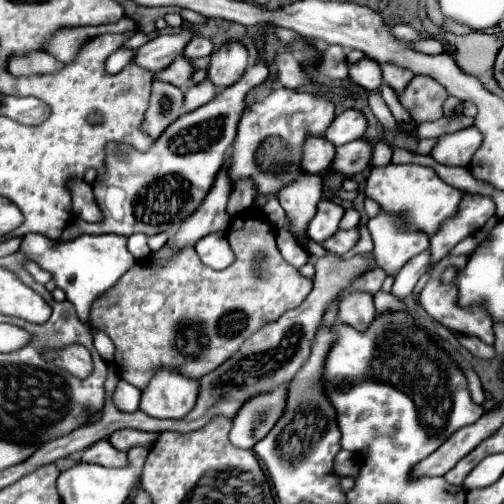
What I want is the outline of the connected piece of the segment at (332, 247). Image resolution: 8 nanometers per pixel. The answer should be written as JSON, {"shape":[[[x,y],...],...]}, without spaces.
{"shape":[[[350,228],[350,230],[338,230],[334,236],[330,236],[328,240],[322,242],[322,246],[330,252],[338,252],[338,254],[346,254],[350,248],[356,246],[360,234],[358,228]]]}

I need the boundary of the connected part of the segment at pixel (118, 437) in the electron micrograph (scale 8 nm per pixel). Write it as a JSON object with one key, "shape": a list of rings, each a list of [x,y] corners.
{"shape":[[[122,428],[122,430],[116,430],[114,434],[110,434],[110,442],[122,452],[128,452],[136,444],[150,448],[156,438],[158,438],[158,434],[150,434],[150,432],[142,432],[142,430],[134,430],[134,428]]]}

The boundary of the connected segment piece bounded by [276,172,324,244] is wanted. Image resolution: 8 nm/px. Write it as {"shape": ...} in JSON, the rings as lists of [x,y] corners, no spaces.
{"shape":[[[302,172],[292,180],[292,184],[286,184],[276,198],[280,200],[282,208],[286,210],[286,218],[292,224],[292,230],[298,234],[298,242],[304,244],[302,236],[306,232],[306,224],[316,214],[316,204],[322,198],[324,182],[318,174]]]}

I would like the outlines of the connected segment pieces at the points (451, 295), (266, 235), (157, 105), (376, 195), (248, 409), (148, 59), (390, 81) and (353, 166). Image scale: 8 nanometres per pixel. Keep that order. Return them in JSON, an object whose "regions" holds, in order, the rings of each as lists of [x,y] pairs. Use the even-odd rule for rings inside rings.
{"regions":[[[[448,254],[444,260],[440,260],[432,270],[430,270],[430,280],[428,284],[424,286],[424,290],[420,292],[420,304],[424,306],[424,310],[434,318],[438,320],[440,324],[444,324],[448,330],[454,330],[454,332],[464,332],[464,334],[472,334],[472,336],[478,336],[480,340],[484,340],[486,344],[494,344],[494,330],[492,330],[492,318],[488,316],[488,312],[484,312],[484,308],[480,308],[480,304],[476,304],[476,308],[460,308],[456,306],[456,286],[444,286],[440,282],[440,272],[454,264],[454,266],[464,266],[468,262],[468,256],[452,256]]],[[[238,214],[230,224],[228,240],[234,248],[236,262],[226,270],[216,272],[208,266],[202,266],[196,250],[184,246],[162,264],[150,264],[150,260],[136,262],[136,268],[132,268],[128,276],[120,278],[120,284],[115,284],[115,288],[104,292],[104,296],[100,296],[96,304],[92,304],[88,324],[94,330],[104,330],[114,342],[114,364],[120,372],[120,378],[144,390],[150,378],[156,374],[150,370],[158,368],[182,368],[182,374],[190,378],[206,376],[208,372],[216,370],[224,360],[228,360],[228,356],[232,356],[240,348],[240,344],[258,328],[278,320],[286,310],[300,306],[310,294],[312,280],[302,276],[292,264],[282,260],[280,250],[276,248],[272,224],[266,220],[264,214]],[[256,252],[264,255],[259,271],[254,271],[253,268]]],[[[154,82],[150,108],[144,120],[144,130],[152,138],[158,138],[166,130],[166,126],[172,124],[182,114],[182,102],[184,102],[184,92],[180,88],[166,82]]],[[[388,164],[384,168],[372,168],[372,174],[366,184],[366,196],[374,198],[388,212],[402,214],[408,224],[412,224],[412,230],[420,228],[431,237],[442,224],[442,220],[456,212],[462,192],[442,182],[432,168],[418,164]]],[[[282,384],[272,392],[252,396],[252,400],[246,400],[240,406],[240,412],[236,412],[234,416],[230,442],[244,450],[254,448],[254,444],[260,442],[264,434],[268,434],[276,426],[276,420],[280,420],[280,414],[284,414],[286,400],[288,384]]],[[[180,32],[180,34],[162,34],[152,40],[148,40],[142,48],[134,52],[134,64],[138,64],[144,70],[162,70],[166,68],[178,54],[184,52],[184,46],[190,42],[192,34],[190,32]]],[[[384,64],[382,74],[384,74],[384,82],[388,86],[392,86],[396,90],[396,94],[402,92],[404,86],[408,84],[408,80],[412,80],[412,76],[414,76],[414,72],[408,72],[406,68],[400,68],[396,64]]],[[[354,140],[336,148],[336,156],[330,172],[338,172],[342,178],[352,178],[354,174],[368,168],[372,160],[372,146],[368,140]]]]}

